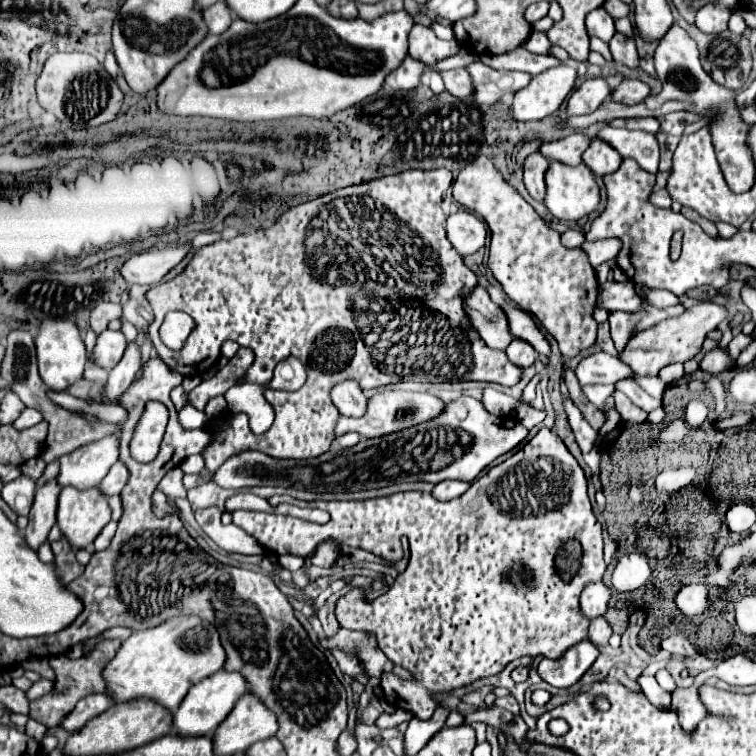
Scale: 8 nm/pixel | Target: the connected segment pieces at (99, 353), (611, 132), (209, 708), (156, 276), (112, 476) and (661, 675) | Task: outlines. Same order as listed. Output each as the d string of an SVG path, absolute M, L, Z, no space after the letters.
M103 331L97 337L97 343L91 353L91 361L105 371L111 371L123 357L123 351L127 347L127 339L123 337L121 331Z
M605 127L599 133L599 139L605 139L613 145L623 157L635 159L645 171L655 173L659 165L659 145L655 135L645 131L629 131L617 127Z
M221 669L209 679L203 679L201 683L193 685L193 689L189 689L187 697L181 701L179 709L173 713L175 733L181 737L209 737L215 731L215 727L231 713L235 701L241 695L245 695L245 691L247 691L247 683L239 673L229 673Z
M185 243L179 247L137 253L121 265L121 277L129 285L159 283L169 273L169 269L173 269L189 253L189 249L189 243Z
M115 463L111 467L111 471L105 475L105 479L101 481L99 489L105 497L113 497L113 495L119 495L123 485L127 483L127 477L129 477L129 471L125 469L123 463Z
M660 670L655 675L659 685L666 691L673 692L676 689L676 683L666 670Z

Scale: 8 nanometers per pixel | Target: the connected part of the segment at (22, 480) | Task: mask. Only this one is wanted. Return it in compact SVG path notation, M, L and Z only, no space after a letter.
M19 475L15 481L9 481L3 485L3 501L17 513L17 515L29 515L29 509L33 505L35 495L35 481Z

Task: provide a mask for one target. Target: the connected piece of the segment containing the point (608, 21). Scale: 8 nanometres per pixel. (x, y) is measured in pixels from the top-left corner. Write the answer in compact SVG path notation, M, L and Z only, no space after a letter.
M597 7L593 9L591 13L587 13L587 19L585 19L585 25L587 25L587 33L593 35L593 37L599 37L603 41L609 41L615 33L615 25L613 25L613 17L603 9L603 7Z

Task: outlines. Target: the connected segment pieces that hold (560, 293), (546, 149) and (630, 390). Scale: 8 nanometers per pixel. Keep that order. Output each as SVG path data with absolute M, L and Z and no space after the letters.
M485 155L471 161L457 175L453 197L457 203L479 213L487 221L491 229L489 269L503 285L505 293L521 309L533 313L557 339L563 357L575 357L583 347L591 347L597 339L593 309L597 307L599 281L587 253L581 247L565 247L561 243L561 233L539 217L539 213Z
M571 133L559 141L543 143L541 153L555 161L563 161L567 165L577 165L577 163L581 163L581 155L589 147L589 143L591 143L591 139L585 133Z
M621 379L615 383L615 389L625 393L637 407L645 409L645 411L653 411L657 407L661 407L661 401L653 399L649 393L645 393L633 379Z

